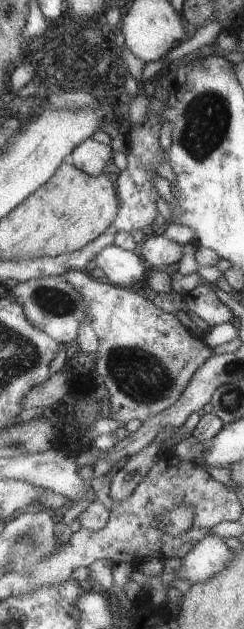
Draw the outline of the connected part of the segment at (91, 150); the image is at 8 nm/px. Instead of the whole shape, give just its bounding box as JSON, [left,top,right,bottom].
[71,138,113,177]

